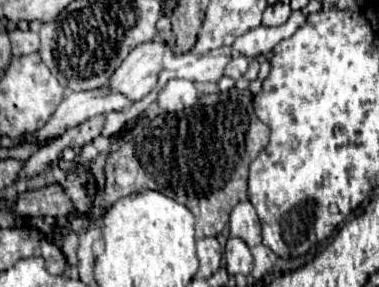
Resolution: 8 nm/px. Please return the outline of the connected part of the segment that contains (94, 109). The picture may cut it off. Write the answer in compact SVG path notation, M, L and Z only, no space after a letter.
M107 87L71 93L69 97L65 97L61 101L61 105L53 113L51 121L47 121L47 125L43 129L39 129L39 133L33 133L31 137L25 137L25 141L27 143L35 143L35 141L45 143L47 139L59 137L69 127L81 125L95 115L107 115L111 111L123 111L123 109L131 107L133 103L135 103L133 99L125 97L123 93L111 91Z

